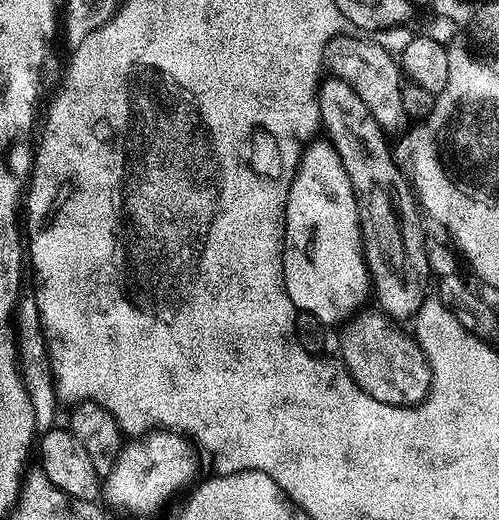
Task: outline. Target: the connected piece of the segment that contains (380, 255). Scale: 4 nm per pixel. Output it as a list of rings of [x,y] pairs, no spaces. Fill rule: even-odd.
[[[327,77],[319,87],[317,102],[319,122],[322,130],[327,130],[326,142],[341,157],[341,165],[345,165],[345,173],[349,173],[349,181],[355,190],[359,228],[363,234],[363,256],[371,275],[373,299],[392,320],[410,320],[423,303],[423,278],[429,275],[428,248],[419,228],[421,215],[416,200],[395,166],[392,150],[390,153],[381,139],[380,123],[345,81]]]

